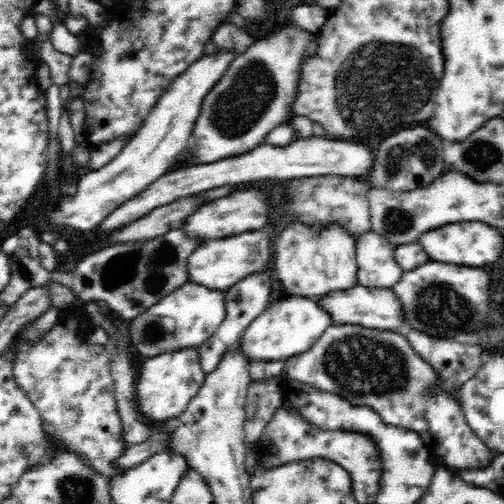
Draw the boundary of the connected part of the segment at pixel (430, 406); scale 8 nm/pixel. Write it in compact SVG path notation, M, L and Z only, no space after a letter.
M352 324L332 325L312 348L290 355L280 376L336 393L353 406L372 408L386 424L417 433L430 454L440 455L444 466L452 470L488 466L492 460L493 451L474 435L461 406L433 388L438 378L436 371L400 333Z

